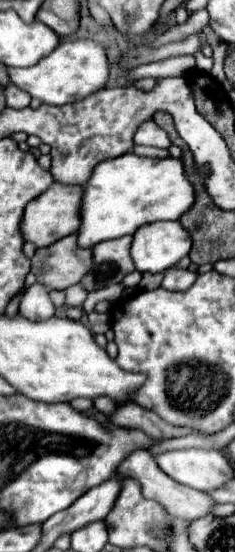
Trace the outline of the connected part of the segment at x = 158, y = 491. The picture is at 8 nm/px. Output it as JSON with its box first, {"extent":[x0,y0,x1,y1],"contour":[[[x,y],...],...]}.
{"extent":[115,450,215,522],"contour":[[[137,450],[137,452],[133,452],[129,458],[125,458],[125,460],[117,466],[115,472],[117,472],[119,476],[137,480],[137,482],[141,484],[143,496],[149,498],[149,500],[159,502],[159,504],[169,512],[169,516],[173,516],[173,518],[181,518],[181,520],[191,522],[191,520],[197,520],[197,518],[201,518],[201,516],[207,516],[207,514],[211,512],[211,506],[215,504],[213,500],[209,500],[209,496],[207,496],[205,492],[197,492],[197,490],[193,490],[193,488],[189,488],[189,486],[185,486],[185,484],[179,484],[179,482],[175,482],[173,478],[165,476],[165,472],[161,472],[161,468],[157,468],[155,458],[153,458],[147,450]]]}

